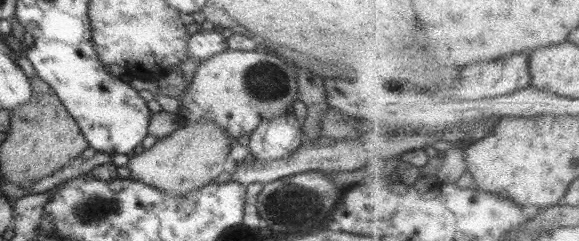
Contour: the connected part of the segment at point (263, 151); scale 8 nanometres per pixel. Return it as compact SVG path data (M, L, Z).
M294 114L263 120L249 134L248 149L256 160L274 161L287 158L302 144L305 133Z

